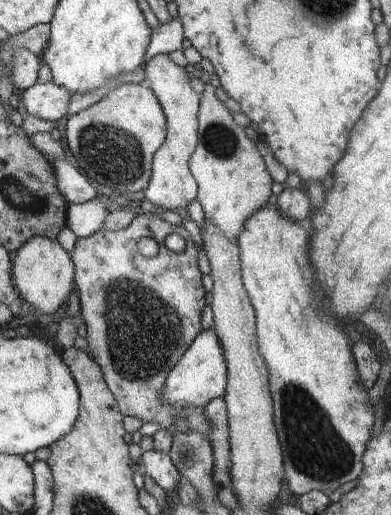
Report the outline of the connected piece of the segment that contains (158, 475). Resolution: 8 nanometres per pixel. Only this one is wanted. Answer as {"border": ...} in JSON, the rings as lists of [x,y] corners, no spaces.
{"border":[[[156,450],[143,453],[139,460],[139,469],[167,493],[177,489],[177,479],[181,477],[181,473],[168,454]]]}

